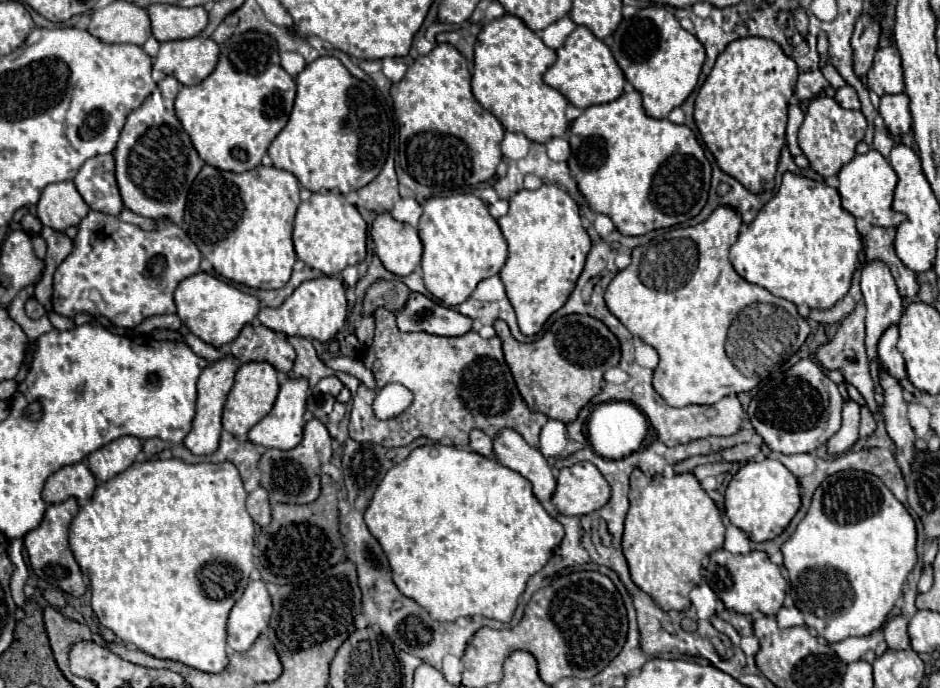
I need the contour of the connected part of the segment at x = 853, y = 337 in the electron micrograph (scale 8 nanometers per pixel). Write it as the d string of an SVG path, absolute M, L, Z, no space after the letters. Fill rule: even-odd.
M857 303L855 309L853 309L853 311L843 319L843 323L839 325L835 337L833 337L829 343L825 343L825 345L819 347L819 351L817 351L817 361L819 361L825 369L841 369L843 375L845 375L845 381L847 381L849 385L853 385L853 387L865 397L867 407L871 409L871 413L875 413L875 411L879 411L879 409L877 409L877 403L873 401L873 387L875 387L875 383L873 383L873 379L871 379L871 375L869 375L869 363L867 363L867 355L865 355L863 317L865 317L865 305L863 305L863 303Z

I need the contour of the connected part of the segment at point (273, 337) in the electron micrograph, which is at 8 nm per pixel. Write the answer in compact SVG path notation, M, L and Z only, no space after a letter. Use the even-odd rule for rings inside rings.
M247 325L231 343L229 351L241 363L267 361L283 373L289 373L295 361L295 349L287 341L287 337L281 337L263 325Z

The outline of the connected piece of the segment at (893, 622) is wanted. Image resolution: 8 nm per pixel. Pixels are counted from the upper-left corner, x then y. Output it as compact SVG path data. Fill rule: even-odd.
M897 615L889 619L883 627L885 641L889 649L909 649L909 633L907 633L907 619L903 615Z

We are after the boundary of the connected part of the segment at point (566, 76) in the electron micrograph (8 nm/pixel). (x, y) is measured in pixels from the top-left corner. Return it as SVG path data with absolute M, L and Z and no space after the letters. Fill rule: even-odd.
M577 27L557 49L557 61L547 69L543 79L549 87L563 93L569 99L569 103L579 109L615 101L617 97L621 97L625 85L625 77L617 61L613 61L609 47L601 39L593 37L593 33L585 27Z

